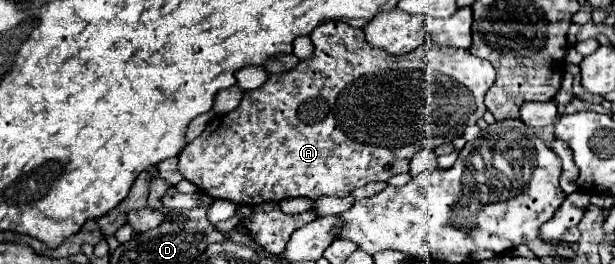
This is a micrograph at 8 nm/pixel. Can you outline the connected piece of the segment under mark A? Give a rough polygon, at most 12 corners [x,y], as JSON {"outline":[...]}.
{"outline":[[328,21],[182,149],[254,207],[408,173],[496,69]]}

